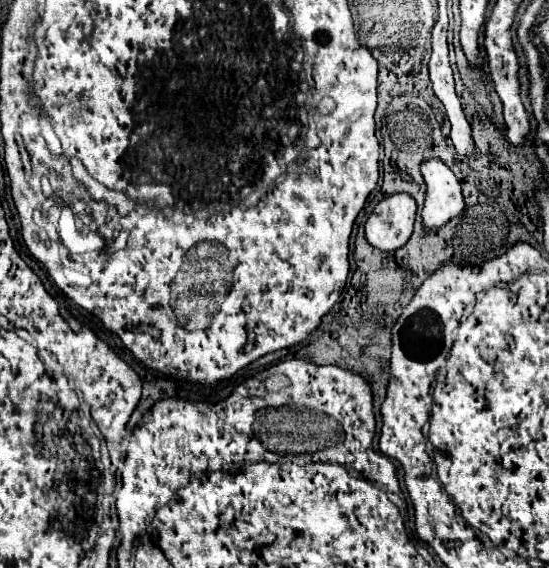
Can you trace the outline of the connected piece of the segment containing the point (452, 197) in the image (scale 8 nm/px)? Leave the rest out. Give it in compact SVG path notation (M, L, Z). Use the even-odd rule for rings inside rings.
M439 157L421 161L421 175L427 185L425 205L421 211L425 229L441 227L451 217L459 215L465 207L461 195L461 183Z

